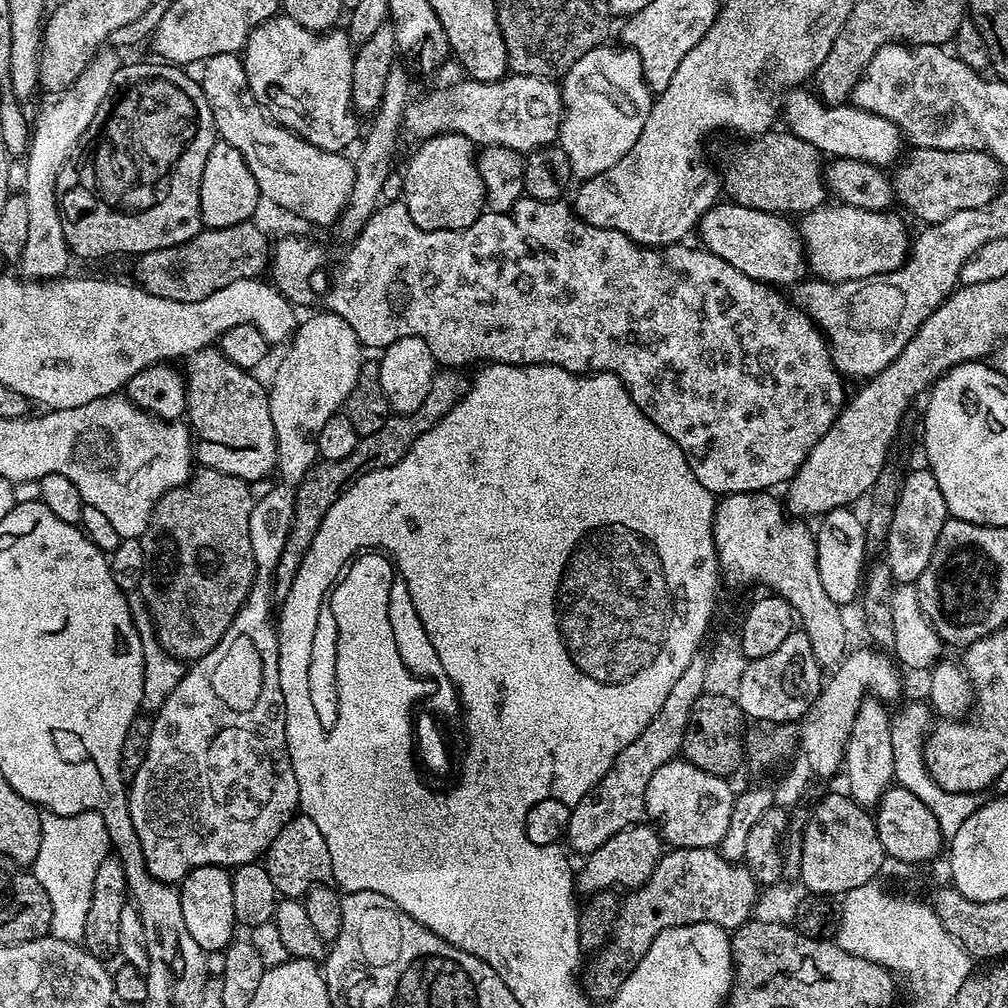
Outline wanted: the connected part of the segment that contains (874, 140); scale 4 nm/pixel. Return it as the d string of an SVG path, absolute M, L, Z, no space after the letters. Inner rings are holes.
M797 86L783 97L782 120L788 123L785 124L787 131L810 142L810 146L814 146L828 158L845 156L881 166L892 166L897 163L901 155L900 139L902 140L898 125L855 106L829 106L815 91L808 89L807 92L806 89L807 87Z

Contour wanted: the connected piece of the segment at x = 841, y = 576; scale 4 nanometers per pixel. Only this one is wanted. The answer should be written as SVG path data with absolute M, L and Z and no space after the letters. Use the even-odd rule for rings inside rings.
M851 507L835 508L824 513L819 521L820 529L815 529L816 537L816 553L818 554L818 578L822 578L822 587L826 589L826 594L830 598L830 602L844 605L852 600L857 599L861 595L862 581L865 578L866 561L864 556L868 552L867 538L864 537L864 521L860 516L856 517L852 513Z

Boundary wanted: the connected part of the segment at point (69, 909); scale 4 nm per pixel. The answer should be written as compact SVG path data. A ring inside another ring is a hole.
M44 812L40 825L42 846L38 846L34 871L38 882L42 882L42 890L46 890L46 898L50 898L50 934L62 942L80 944L86 930L86 914L90 910L94 874L98 874L98 866L102 866L110 854L106 822L102 814L97 812L83 812L73 816Z

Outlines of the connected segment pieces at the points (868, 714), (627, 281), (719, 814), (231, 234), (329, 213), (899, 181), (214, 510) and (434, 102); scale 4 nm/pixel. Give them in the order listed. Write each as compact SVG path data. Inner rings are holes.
M865 698L854 716L853 728L845 742L842 777L848 783L847 795L856 804L871 809L894 780L894 746L890 743L892 716L887 712L885 701Z
M521 198L509 212L489 212L485 210L473 224L466 226L462 230L422 230L418 226L414 226L414 218L410 218L410 210L403 202L396 202L396 204L386 204L384 202L379 205L376 212L365 222L364 229L356 233L349 244L352 245L344 252L344 261L340 264L340 273L336 277L334 275L331 277L326 297L328 296L329 313L332 316L342 318L344 324L350 326L350 330L354 330L354 334L360 339L361 345L365 349L377 348L377 350L383 350L390 347L398 338L417 336L422 338L422 342L426 342L426 346L430 346L430 354L436 360L437 365L444 368L460 370L465 367L463 364L477 363L476 365L479 365L481 362L491 362L493 364L553 364L559 368L565 368L568 372L577 374L595 374L597 372L614 374L624 383L624 388L630 394L630 398L636 403L638 410L642 410L642 414L647 420L654 422L654 426L658 426L658 430L662 430L662 434L666 434L666 438L670 438L680 447L686 462L690 466L690 470L694 470L694 478L698 478L698 482L702 482L702 486L706 486L706 490L717 497L729 496L735 492L768 492L769 490L776 490L772 488L778 487L779 484L780 487L787 485L788 481L795 476L797 470L802 466L804 459L810 454L812 447L822 438L822 434L826 434L826 430L830 430L830 426L836 421L836 416L839 414L840 409L846 403L846 392L844 396L845 381L842 379L840 371L832 365L832 354L828 351L828 342L824 339L824 333L816 327L815 322L797 304L792 303L785 293L784 296L780 293L783 291L777 290L773 285L758 282L754 278L746 278L746 274L742 274L742 270L734 270L734 266L730 266L730 262L722 262L722 258L718 258L718 254L708 251L703 246L691 248L688 242L681 242L679 244L665 244L662 248L645 248L643 244L634 243L631 238L618 230L590 226L582 217L576 215L569 205L567 208L564 202L560 200L529 200Z
M677 758L658 766L654 770L654 778L650 778L650 786L646 786L646 802L644 810L647 819L658 829L660 839L672 848L716 848L722 842L722 834L730 823L730 810L734 799L734 791L729 781L722 776L715 776L706 770L698 770L688 760Z
M252 221L237 226L204 228L178 246L141 253L135 259L135 281L148 293L171 301L201 301L231 282L257 279L263 275L270 264L271 249L269 237Z
M237 53L211 56L203 68L200 81L214 115L216 133L246 159L261 196L302 215L315 227L335 225L353 190L355 163L343 153L322 151L272 120L254 98L243 59Z
M916 148L906 156L894 168L894 196L925 225L942 222L950 214L958 214L958 210L986 206L1001 191L1000 183L1006 176L1000 162L983 150Z
M201 467L199 470L193 471L185 484L170 490L157 502L150 522L146 526L143 536L139 539L142 553L145 555L145 570L142 571L142 580L138 591L142 594L142 598L148 607L152 625L156 628L158 642L178 661L195 662L202 659L210 650L214 650L214 646L218 646L222 634L226 634L230 622L234 622L238 610L244 605L246 598L250 594L252 583L256 577L254 550L250 550L250 510L253 503L249 481L242 478L234 478L230 474L222 474L213 468Z
M509 74L503 80L492 83L463 78L449 88L436 88L425 94L421 100L413 99L404 114L403 127L415 138L440 136L443 132L457 132L477 146L506 146L510 150L527 154L536 148L546 148L557 143L560 121L564 119L564 98L562 88L555 79L547 80L537 76Z

